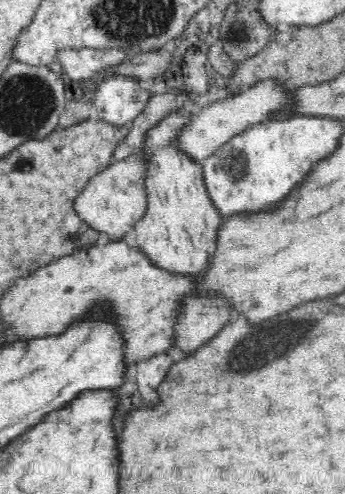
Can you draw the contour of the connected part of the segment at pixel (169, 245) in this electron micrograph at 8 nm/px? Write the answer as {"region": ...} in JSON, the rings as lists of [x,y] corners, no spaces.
{"region":[[[185,110],[169,115],[167,119],[161,121],[157,127],[153,127],[147,133],[147,139],[142,146],[142,149],[147,152],[147,156],[151,158],[149,167],[147,167],[147,179],[145,179],[147,209],[145,215],[135,224],[134,231],[138,247],[141,253],[147,255],[151,265],[155,265],[157,269],[163,269],[167,273],[175,273],[181,277],[189,275],[189,277],[193,277],[193,281],[201,281],[205,277],[205,273],[211,269],[211,263],[217,255],[217,239],[219,239],[217,231],[221,229],[223,217],[214,207],[206,192],[202,180],[201,164],[194,163],[184,153],[176,151],[176,147],[172,145],[176,131],[188,120],[186,112]]]}

